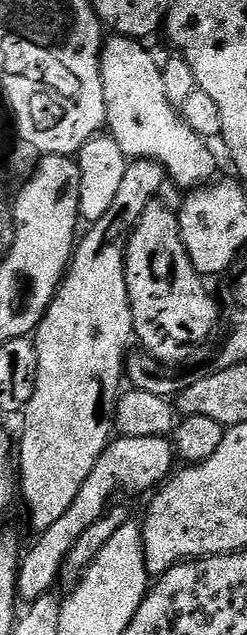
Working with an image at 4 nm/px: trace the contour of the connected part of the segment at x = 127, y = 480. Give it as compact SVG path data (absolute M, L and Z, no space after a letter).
M118 436L111 439L105 450L100 454L92 474L80 486L80 494L76 494L76 502L62 515L48 530L37 533L34 545L24 552L21 563L18 565L18 592L17 599L24 602L33 602L47 595L54 583L59 583L62 563L70 553L70 547L102 517L111 503L110 495L113 492L146 492L157 489L175 471L176 453L174 445L167 437L153 436L152 438L128 438Z

